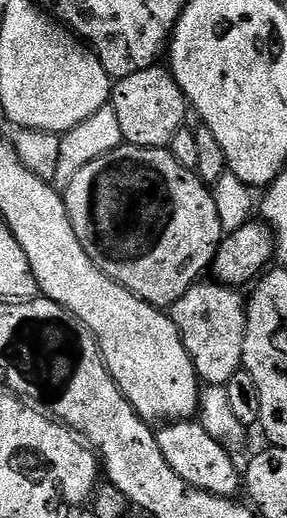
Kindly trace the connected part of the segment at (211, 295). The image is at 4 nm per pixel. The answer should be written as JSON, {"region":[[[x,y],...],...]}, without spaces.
{"region":[[[197,282],[190,290],[186,290],[186,294],[182,294],[182,298],[178,298],[178,302],[172,305],[170,315],[190,354],[196,375],[205,385],[223,386],[230,382],[230,378],[234,378],[236,372],[241,371],[244,363],[244,339],[248,329],[248,310],[245,297],[243,295],[240,297],[241,293],[237,289],[226,284],[204,283]]]}

